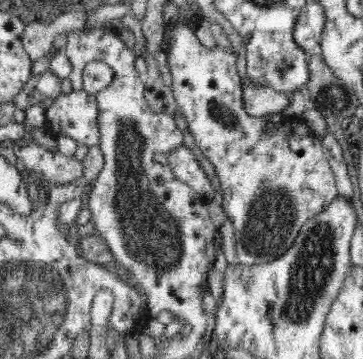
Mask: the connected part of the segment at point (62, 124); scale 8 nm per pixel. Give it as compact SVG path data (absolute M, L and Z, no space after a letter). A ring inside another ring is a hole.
M83 89L61 93L45 109L45 128L55 137L70 137L88 147L99 143L98 104L94 95Z

